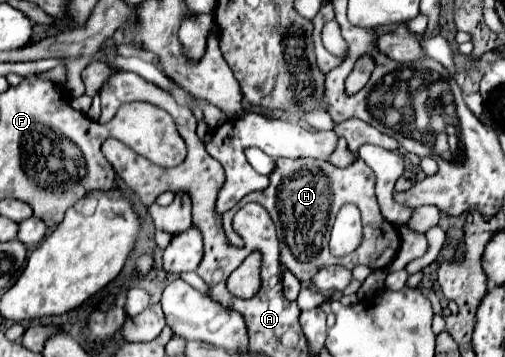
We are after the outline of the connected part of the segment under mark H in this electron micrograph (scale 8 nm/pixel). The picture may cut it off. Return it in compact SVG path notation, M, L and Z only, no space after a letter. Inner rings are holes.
M280 159L280 165L276 165L274 173L270 175L270 187L266 191L256 191L242 197L236 209L254 201L272 215L272 221L280 231L280 263L302 283L308 283L322 267L328 265L342 265L346 269L354 269L356 265L382 269L390 265L392 257L398 251L400 237L380 213L374 183L374 171L362 159L356 159L348 167L332 167L328 161L318 159ZM344 203L358 205L362 213L362 249L352 255L334 257L328 251L330 227L334 223L334 215ZM386 249L390 249L390 253L386 253Z

